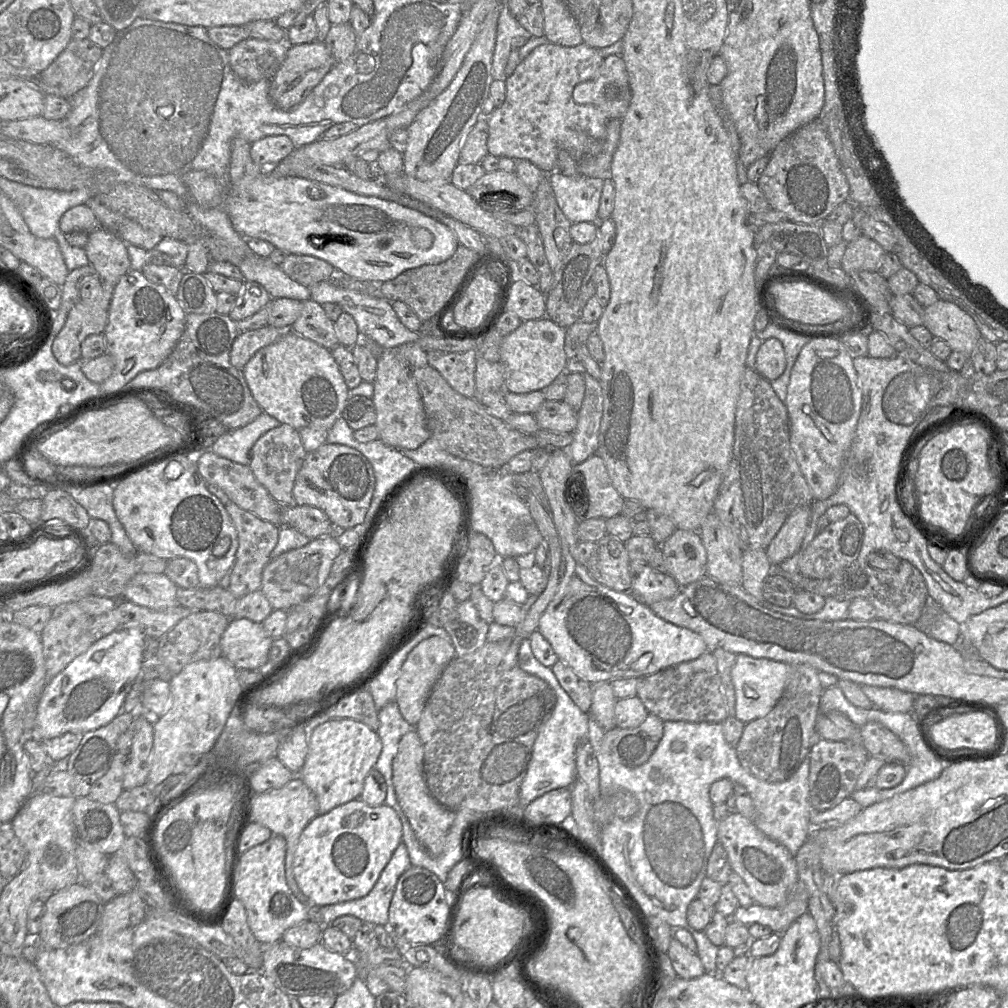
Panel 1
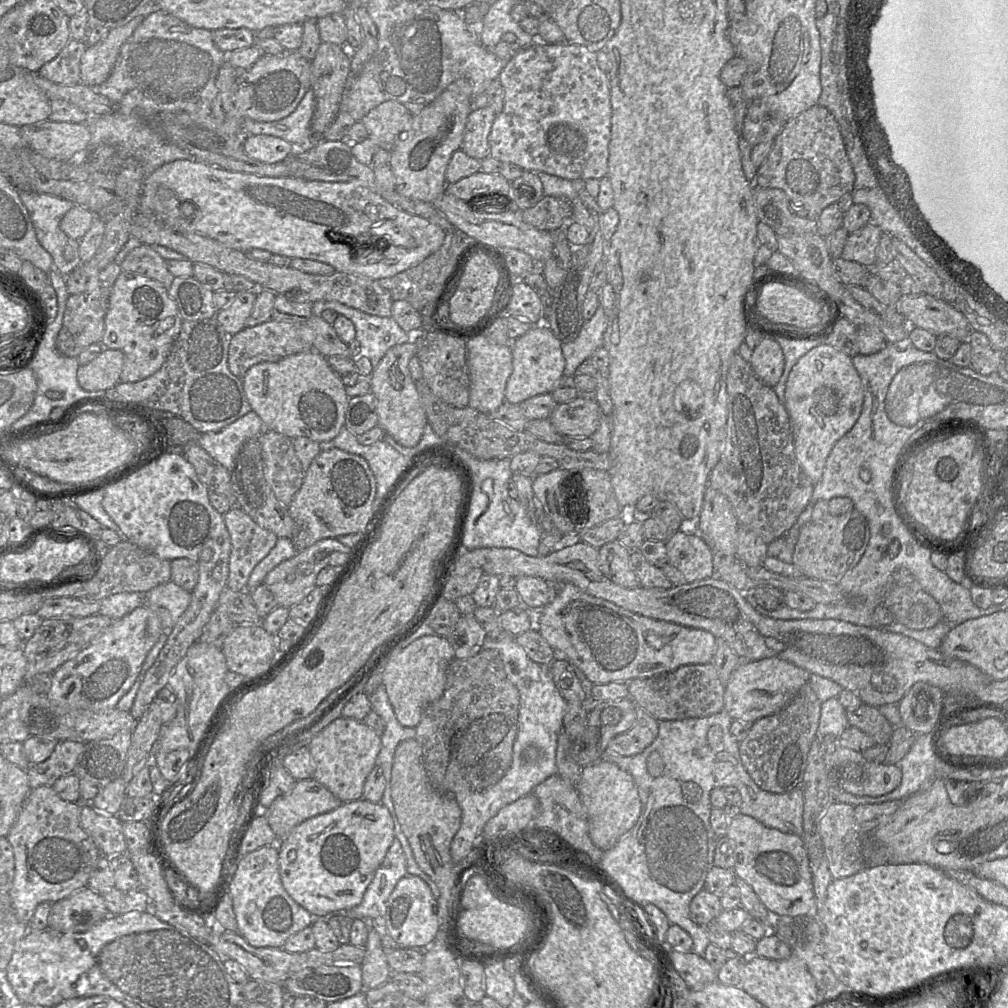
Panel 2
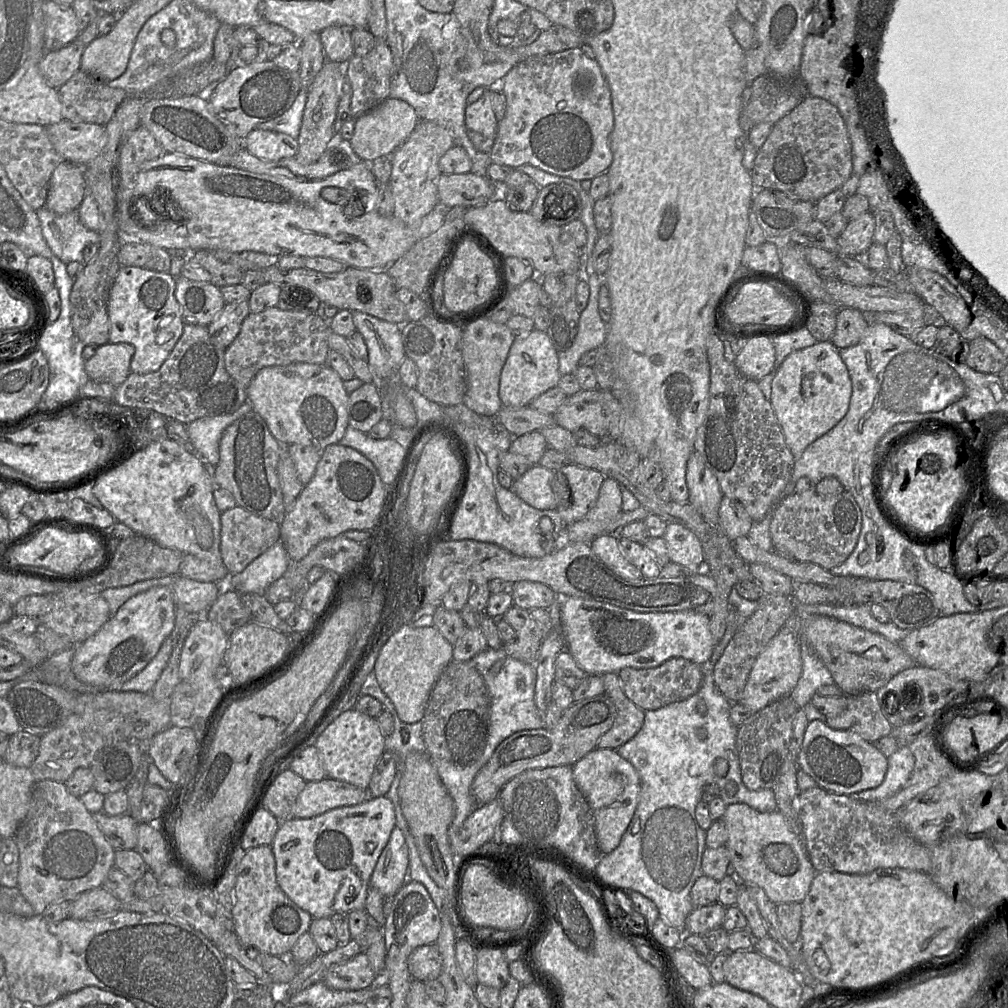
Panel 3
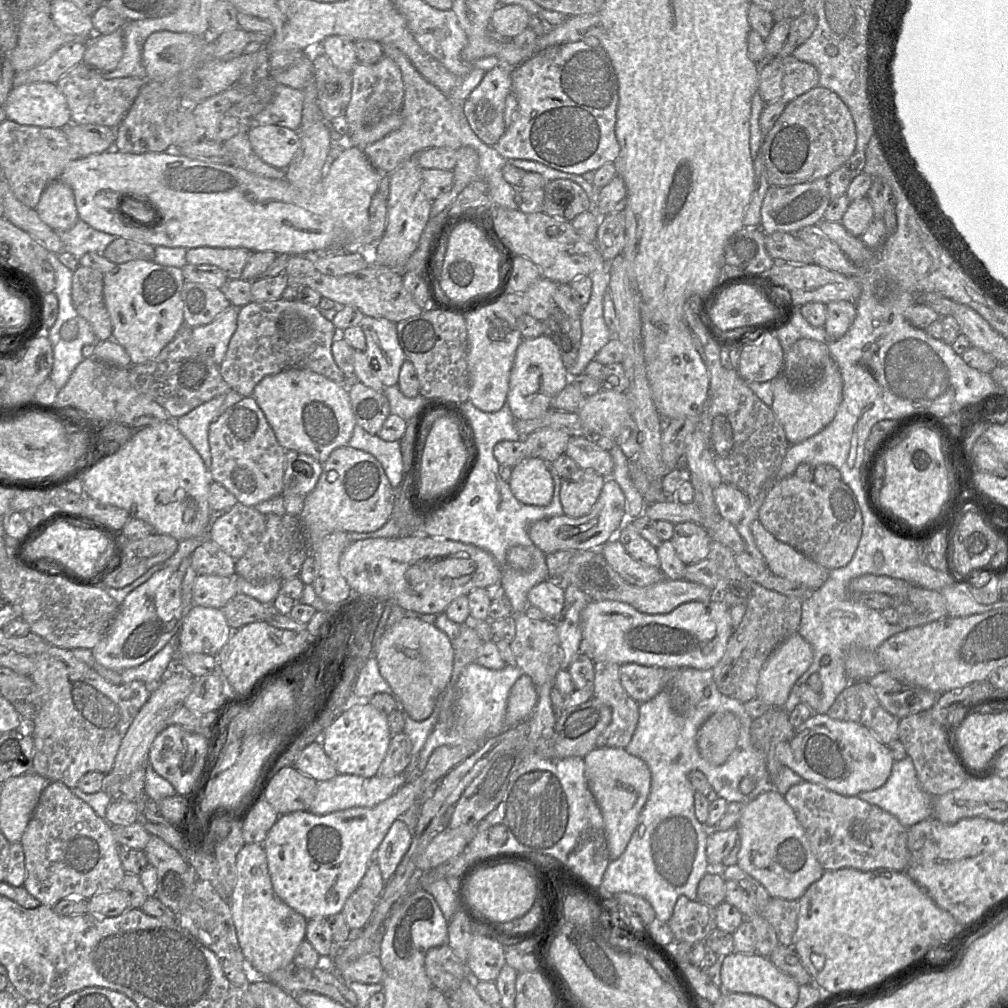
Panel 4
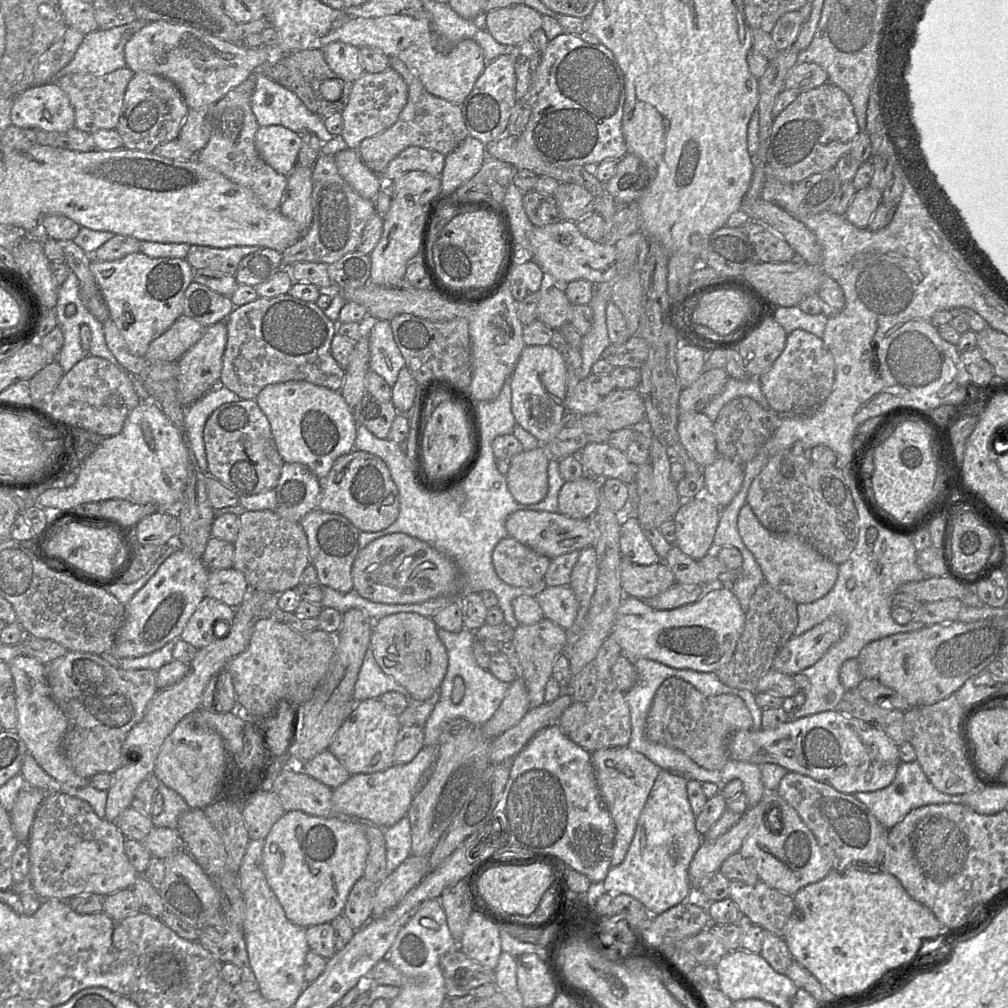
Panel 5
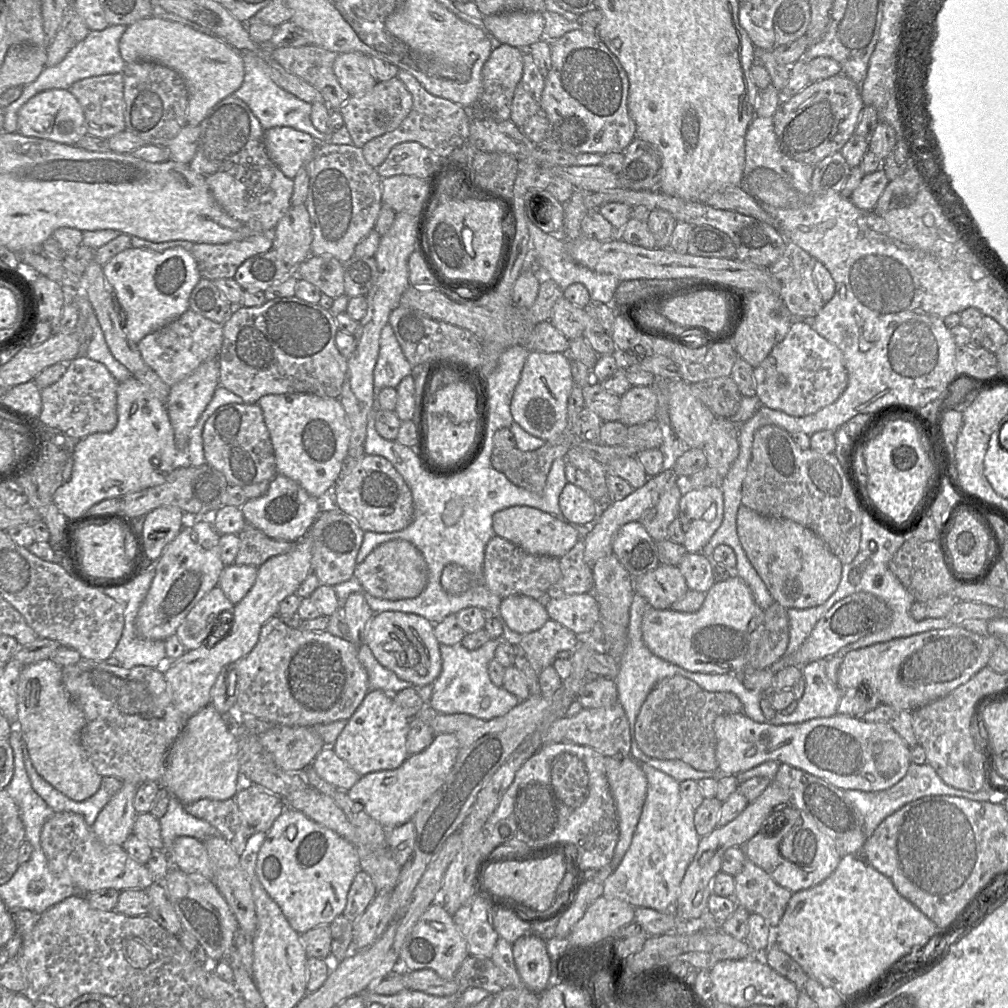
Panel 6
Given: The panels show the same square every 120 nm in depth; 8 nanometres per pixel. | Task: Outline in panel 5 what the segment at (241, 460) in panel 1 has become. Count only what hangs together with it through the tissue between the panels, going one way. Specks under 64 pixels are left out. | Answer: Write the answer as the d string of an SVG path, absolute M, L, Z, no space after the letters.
M219 384L186 408L184 414L185 436L203 472L208 471L203 438L205 423L218 407L239 400L237 394Z

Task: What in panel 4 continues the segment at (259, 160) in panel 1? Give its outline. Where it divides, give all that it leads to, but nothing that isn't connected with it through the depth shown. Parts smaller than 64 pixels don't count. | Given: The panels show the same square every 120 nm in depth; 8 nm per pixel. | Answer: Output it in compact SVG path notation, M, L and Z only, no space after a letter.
M253 125L248 139L254 153L266 164L285 170L294 159L300 140L297 131L277 125Z

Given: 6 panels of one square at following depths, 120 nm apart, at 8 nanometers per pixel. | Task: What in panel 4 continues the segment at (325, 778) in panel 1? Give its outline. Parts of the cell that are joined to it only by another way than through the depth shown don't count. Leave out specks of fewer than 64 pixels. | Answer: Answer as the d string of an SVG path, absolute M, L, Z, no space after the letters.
M370 703L349 704L326 728L320 738L321 745L338 774L373 777L387 753L392 735L387 716Z

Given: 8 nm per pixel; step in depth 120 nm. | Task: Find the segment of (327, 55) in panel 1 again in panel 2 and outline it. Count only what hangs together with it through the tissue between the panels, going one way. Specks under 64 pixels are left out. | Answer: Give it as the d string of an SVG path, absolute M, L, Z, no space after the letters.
M296 51L280 55L264 54L250 68L238 71L234 106L244 119L273 122L290 115L311 87L311 61Z

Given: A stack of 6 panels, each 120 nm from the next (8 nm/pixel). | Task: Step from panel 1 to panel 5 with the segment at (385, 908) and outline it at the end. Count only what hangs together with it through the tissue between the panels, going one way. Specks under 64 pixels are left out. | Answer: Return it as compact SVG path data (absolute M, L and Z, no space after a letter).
M407 816L383 829L386 846L386 870L393 872L411 855L411 826Z

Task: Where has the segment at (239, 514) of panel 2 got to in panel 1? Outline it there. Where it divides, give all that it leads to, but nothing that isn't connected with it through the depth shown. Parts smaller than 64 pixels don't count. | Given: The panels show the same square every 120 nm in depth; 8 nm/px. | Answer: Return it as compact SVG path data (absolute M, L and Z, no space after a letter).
M231 500L225 507L235 525L238 536L235 562L228 576L228 590L239 599L248 593L260 590L262 571L270 561L270 554L278 542L280 527L261 520L253 513L240 508Z

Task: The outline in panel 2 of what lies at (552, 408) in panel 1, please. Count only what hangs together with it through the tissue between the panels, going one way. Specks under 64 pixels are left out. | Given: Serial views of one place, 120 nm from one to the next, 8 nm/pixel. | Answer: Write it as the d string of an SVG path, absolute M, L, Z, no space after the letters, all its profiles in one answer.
M577 397L557 404L548 419L563 437L590 437L599 426L600 414L595 399Z

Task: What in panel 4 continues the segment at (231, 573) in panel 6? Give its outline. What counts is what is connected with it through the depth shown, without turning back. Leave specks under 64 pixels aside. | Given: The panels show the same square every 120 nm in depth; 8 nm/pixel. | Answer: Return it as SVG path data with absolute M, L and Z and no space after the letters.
M197 575L192 589L193 605L222 608L237 594L235 578Z

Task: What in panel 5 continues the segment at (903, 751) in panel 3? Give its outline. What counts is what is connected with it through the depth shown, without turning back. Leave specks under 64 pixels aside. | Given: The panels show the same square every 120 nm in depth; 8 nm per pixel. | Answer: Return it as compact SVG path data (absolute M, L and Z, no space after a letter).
M917 761L901 762L894 780L887 787L872 792L857 792L853 795L867 806L878 822L886 829L890 829L901 822L914 809L932 804L962 803L962 795L950 795L937 790Z

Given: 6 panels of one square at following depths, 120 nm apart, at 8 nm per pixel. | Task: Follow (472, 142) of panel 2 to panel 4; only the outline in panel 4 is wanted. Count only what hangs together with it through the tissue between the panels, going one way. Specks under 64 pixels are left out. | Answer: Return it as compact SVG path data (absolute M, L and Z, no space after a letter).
M499 64L485 72L480 84L463 102L471 129L487 145L496 145L506 131L504 110L511 86L511 69Z

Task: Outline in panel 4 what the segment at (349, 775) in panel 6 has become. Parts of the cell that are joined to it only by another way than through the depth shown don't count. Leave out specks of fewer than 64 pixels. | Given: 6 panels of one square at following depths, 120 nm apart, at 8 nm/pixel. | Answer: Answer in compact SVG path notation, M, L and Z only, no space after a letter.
M315 741L308 745L299 754L293 767L310 776L318 783L330 780L338 774L320 741Z

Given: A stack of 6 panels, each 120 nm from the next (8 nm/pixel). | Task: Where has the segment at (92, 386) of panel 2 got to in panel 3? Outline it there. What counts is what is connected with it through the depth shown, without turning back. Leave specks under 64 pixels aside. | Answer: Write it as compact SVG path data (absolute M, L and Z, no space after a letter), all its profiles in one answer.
M107 343L99 346L95 355L85 362L84 368L90 380L107 382L115 388L131 373L130 362L134 347L127 343Z

